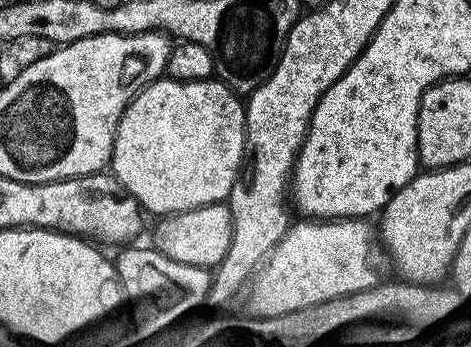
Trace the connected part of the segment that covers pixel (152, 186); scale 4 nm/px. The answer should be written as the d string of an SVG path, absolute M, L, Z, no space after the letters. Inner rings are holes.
M162 79L146 85L125 107L115 131L112 176L141 204L146 214L168 215L204 205L219 205L239 180L245 160L245 107L242 98L216 79Z

